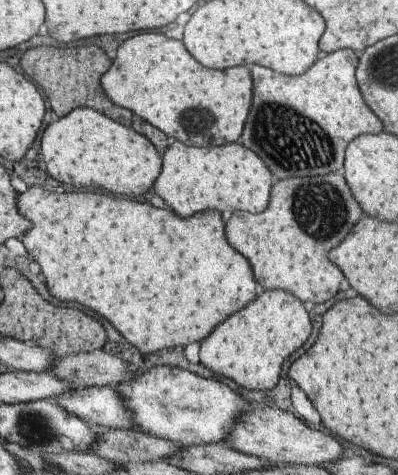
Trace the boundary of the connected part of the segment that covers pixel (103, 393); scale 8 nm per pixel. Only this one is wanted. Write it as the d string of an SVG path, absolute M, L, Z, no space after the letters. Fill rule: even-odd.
M110 385L72 389L56 398L57 404L87 424L101 429L133 429L130 412Z

